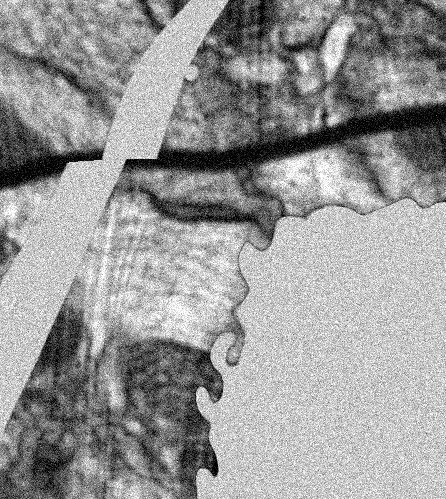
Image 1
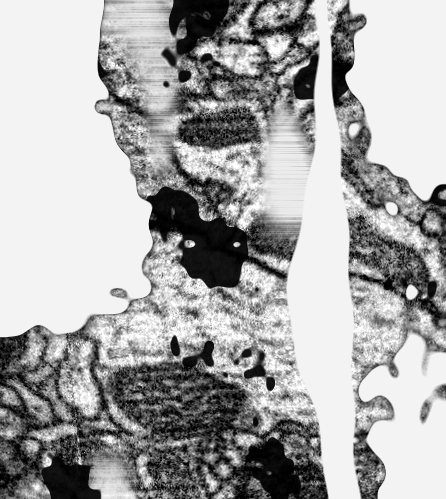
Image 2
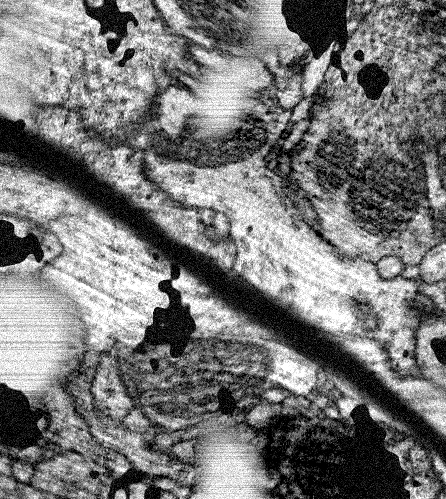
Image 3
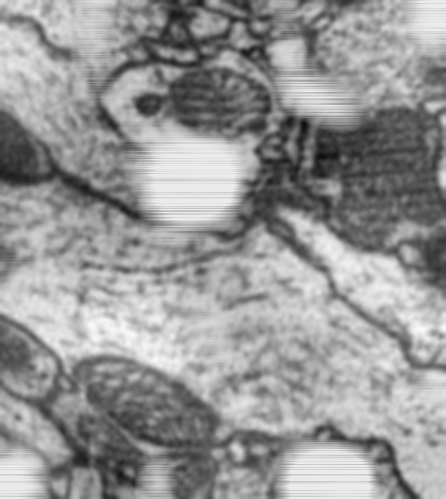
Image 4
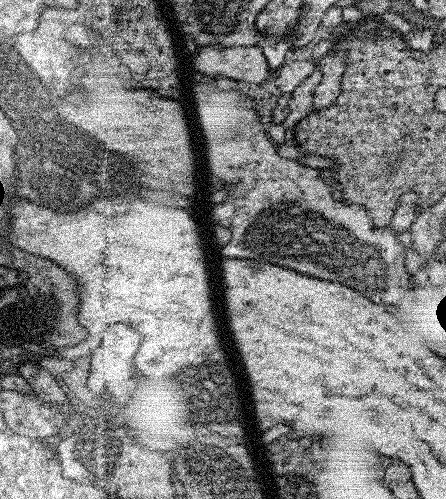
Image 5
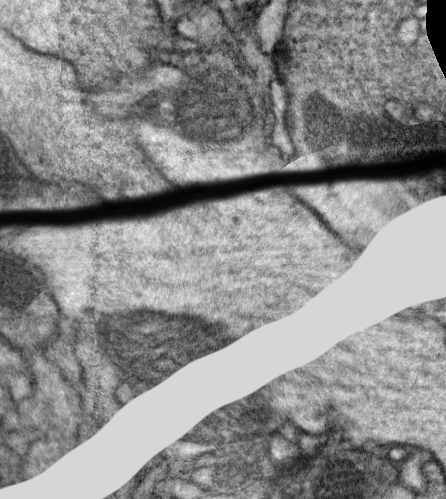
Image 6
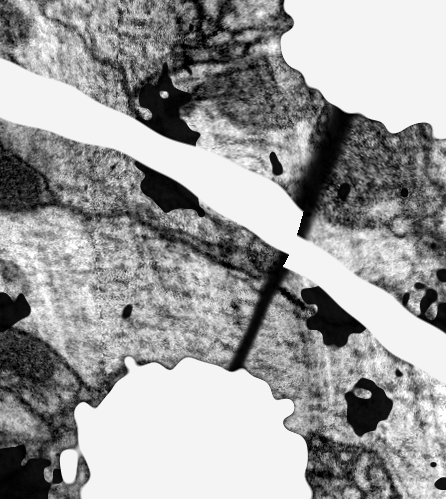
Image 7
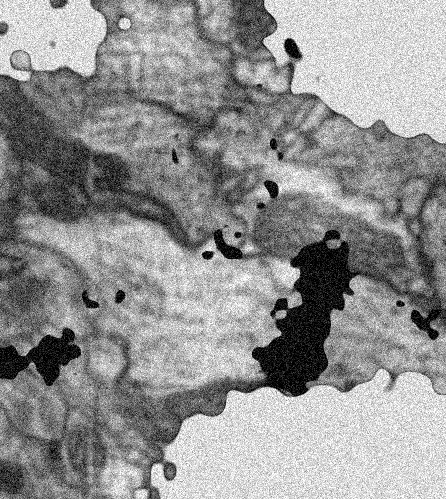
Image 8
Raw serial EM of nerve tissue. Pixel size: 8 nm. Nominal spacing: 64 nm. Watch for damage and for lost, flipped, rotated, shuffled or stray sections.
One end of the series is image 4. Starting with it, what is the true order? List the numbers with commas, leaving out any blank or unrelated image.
4, 7, 6, 3, 1, 2, 5, 8

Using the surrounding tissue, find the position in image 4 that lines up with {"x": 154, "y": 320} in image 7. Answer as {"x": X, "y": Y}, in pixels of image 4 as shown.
{"x": 128, "y": 311}

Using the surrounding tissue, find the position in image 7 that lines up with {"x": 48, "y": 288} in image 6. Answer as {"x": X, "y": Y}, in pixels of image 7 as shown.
{"x": 65, "y": 359}

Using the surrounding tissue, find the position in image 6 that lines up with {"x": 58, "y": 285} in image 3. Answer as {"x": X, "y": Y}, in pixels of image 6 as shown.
{"x": 30, "y": 250}

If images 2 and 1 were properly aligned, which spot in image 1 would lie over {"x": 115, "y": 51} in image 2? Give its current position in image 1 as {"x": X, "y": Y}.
{"x": 100, "y": 43}

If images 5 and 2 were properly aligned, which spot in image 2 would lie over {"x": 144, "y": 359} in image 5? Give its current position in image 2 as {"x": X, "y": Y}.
{"x": 103, "y": 366}

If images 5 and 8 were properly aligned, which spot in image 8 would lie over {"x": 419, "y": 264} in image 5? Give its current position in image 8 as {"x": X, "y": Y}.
{"x": 436, "y": 255}

